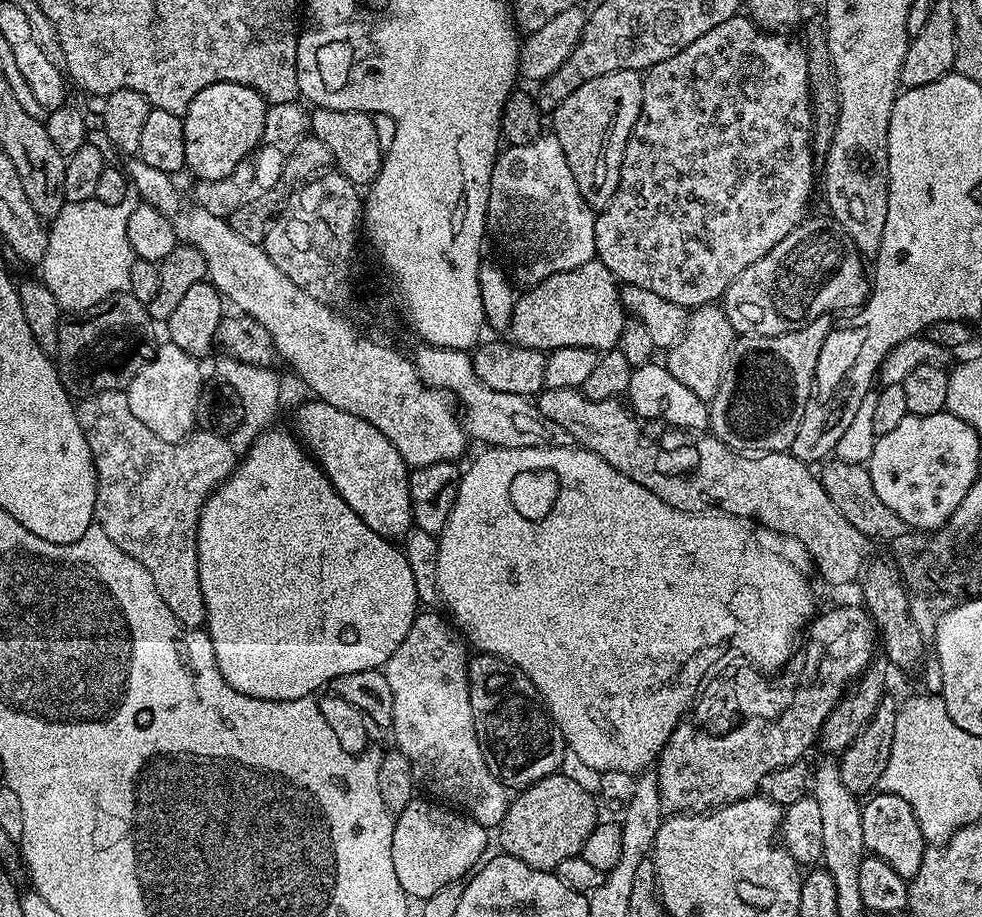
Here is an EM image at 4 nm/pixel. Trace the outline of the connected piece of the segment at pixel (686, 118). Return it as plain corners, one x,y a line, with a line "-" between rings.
737,14
734,18
726,18
726,22
721,22
719,26
714,26
714,30
702,34
702,38
698,38
698,42
690,42
690,46
686,46
678,54
674,54
670,58
658,62
654,67
647,69
646,75
643,77
642,106
638,114
638,122
626,142
626,154
622,158
618,190
612,201
596,217
596,259
604,263
606,270
610,270
610,274
616,277
620,284
642,286
642,290
650,290
654,294
660,295
661,298
666,298
686,310
700,308
704,304
719,301
723,297
724,291
740,277
742,270
746,270
746,266
754,266
754,262
758,262
758,258
762,258
770,250
774,250
774,246
778,246
778,242
782,242
782,238
786,238
786,234
790,234
797,226
804,223
809,215
808,199
812,196
812,183
815,180
817,183
818,180
817,165
816,168
812,165
812,155
814,155
812,146
812,90
808,82
808,53
803,43
799,39
791,40
790,37
784,35
788,34
769,32
757,26
747,15

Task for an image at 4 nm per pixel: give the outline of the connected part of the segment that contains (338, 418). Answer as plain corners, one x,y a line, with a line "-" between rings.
312,398
309,401
309,404
302,405
296,412
296,424
300,427
298,436
316,463
328,475
328,481
332,483
334,490
338,490
346,506
350,506
354,514
358,514
358,518
362,518
362,522
366,522
366,526
370,526
370,530
374,530
382,538
396,542
407,537
408,533
413,531
414,525
410,506
410,482
408,481
410,469
408,463
402,458
402,454
398,454
390,438
374,430
370,422
354,414
346,414
346,410
338,410
319,398

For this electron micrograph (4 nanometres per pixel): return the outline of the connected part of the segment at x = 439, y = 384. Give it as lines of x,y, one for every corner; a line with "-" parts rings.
420,346
414,355
414,363
418,374
431,388
440,388
459,401
462,405
464,431
473,441
481,440
481,445
493,448
573,447
572,436
562,430
558,422
550,422
550,418
541,414
539,407
534,406
529,397
496,393
490,386
486,386
482,378
474,374
472,357
467,351

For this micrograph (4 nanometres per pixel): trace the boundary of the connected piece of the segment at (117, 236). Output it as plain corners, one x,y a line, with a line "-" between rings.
132,196
124,199
118,206
109,206
98,202
95,197
86,202
66,202
50,222
46,254
40,265
40,279
57,299
61,311
68,314
84,312
90,306
97,305
105,298
114,296
128,289
130,268
136,259
135,252
129,242
129,218
134,214
139,201

